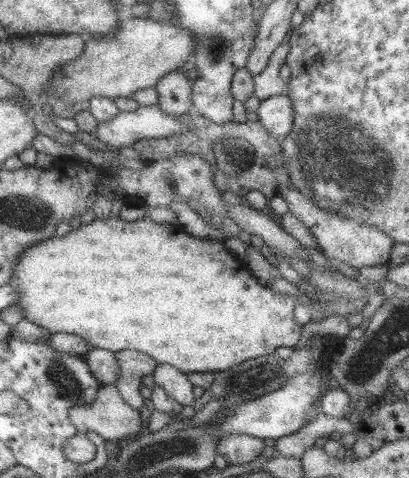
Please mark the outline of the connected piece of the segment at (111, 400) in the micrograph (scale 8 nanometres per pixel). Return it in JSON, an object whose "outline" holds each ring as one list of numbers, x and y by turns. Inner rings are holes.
{"outline":[[114,384,101,385,97,389,96,395,93,396,92,403,77,404,76,407,70,407,68,418,78,432,92,431,108,442,119,441,123,443,124,439,130,441,136,438,142,429,140,411,130,407,122,400,122,396,118,394,118,388]]}

